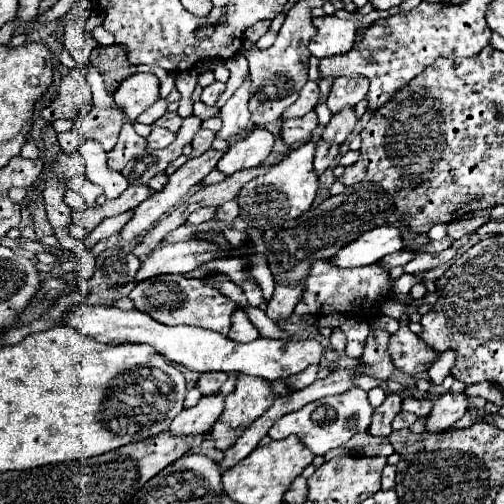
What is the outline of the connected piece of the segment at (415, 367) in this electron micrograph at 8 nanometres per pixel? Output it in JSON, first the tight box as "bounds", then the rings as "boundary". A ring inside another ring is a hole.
{"bounds":[389,313,439,377],"boundary":[[[404,313],[399,322],[399,331],[393,333],[389,341],[389,353],[395,367],[407,377],[427,373],[429,367],[439,359],[437,351],[433,351],[433,347],[427,349],[425,343],[421,343],[421,337],[411,333],[407,314]]]}

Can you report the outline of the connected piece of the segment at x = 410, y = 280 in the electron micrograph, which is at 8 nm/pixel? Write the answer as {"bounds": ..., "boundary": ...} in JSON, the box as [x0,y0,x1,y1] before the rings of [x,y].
{"bounds":[393,274,417,305],"boundary":[[[403,274],[395,282],[395,287],[393,287],[393,293],[395,293],[395,300],[400,303],[407,305],[407,297],[413,285],[417,282],[417,277],[415,274]]]}

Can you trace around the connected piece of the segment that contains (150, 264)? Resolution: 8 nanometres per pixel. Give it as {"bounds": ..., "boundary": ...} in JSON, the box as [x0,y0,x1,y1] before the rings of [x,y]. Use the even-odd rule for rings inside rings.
{"bounds":[135,237,217,281],"boundary":[[[199,237],[157,247],[149,257],[145,257],[135,281],[143,281],[161,273],[189,273],[213,257],[217,257],[217,243],[209,243],[209,239]]]}

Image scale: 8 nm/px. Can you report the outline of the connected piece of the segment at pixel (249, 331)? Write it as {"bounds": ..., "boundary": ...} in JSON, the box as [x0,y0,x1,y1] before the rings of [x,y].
{"bounds":[229,309,259,343],"boundary":[[[239,309],[239,311],[233,313],[233,327],[229,331],[229,337],[233,341],[239,341],[239,343],[249,343],[249,341],[253,341],[253,339],[259,337],[257,327],[251,323],[249,315],[243,309]]]}

